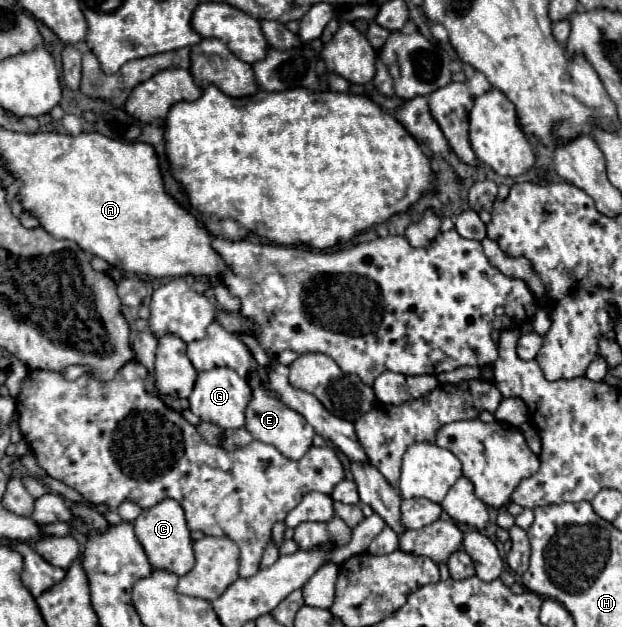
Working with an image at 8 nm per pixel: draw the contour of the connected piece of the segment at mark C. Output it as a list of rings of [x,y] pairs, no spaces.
[[[167,498],[153,508],[141,510],[139,518],[133,522],[133,528],[135,528],[137,540],[141,542],[153,568],[167,570],[167,572],[173,572],[177,576],[185,576],[193,568],[193,562],[195,562],[193,542],[189,538],[189,528],[187,528],[183,508],[179,502]]]

